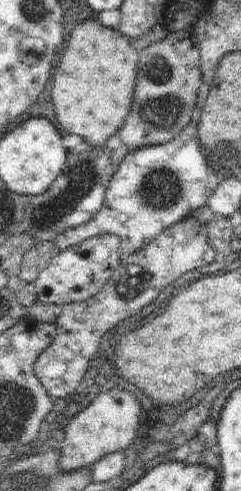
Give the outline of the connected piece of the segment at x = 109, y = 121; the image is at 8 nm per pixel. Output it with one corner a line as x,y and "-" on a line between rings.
86,20
74,26
68,44
62,52
62,66
54,72
52,100
60,126
72,134
80,134
90,146
106,146
108,139
120,131
132,106
138,74
138,51
116,28
102,25
98,20

